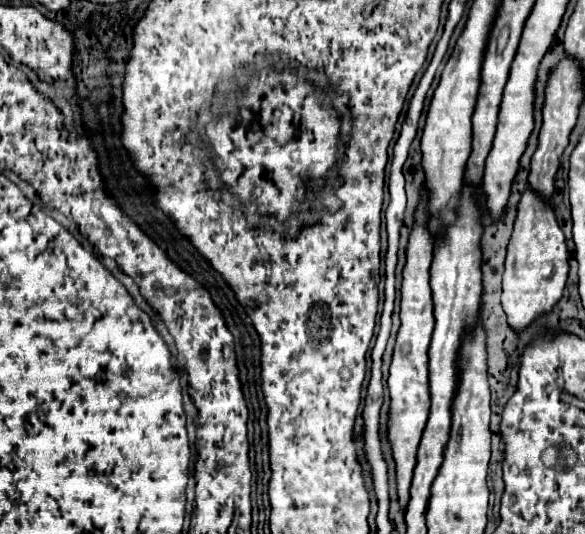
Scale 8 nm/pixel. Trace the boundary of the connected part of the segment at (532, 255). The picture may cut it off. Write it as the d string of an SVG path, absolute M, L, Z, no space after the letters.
M527 188L519 204L519 214L515 220L511 244L507 248L507 262L503 274L501 304L513 332L521 334L539 316L549 314L553 310L553 306L563 296L567 272L569 252L565 246L565 236L555 220L555 214L547 202L539 202L539 196L535 198L533 190Z

